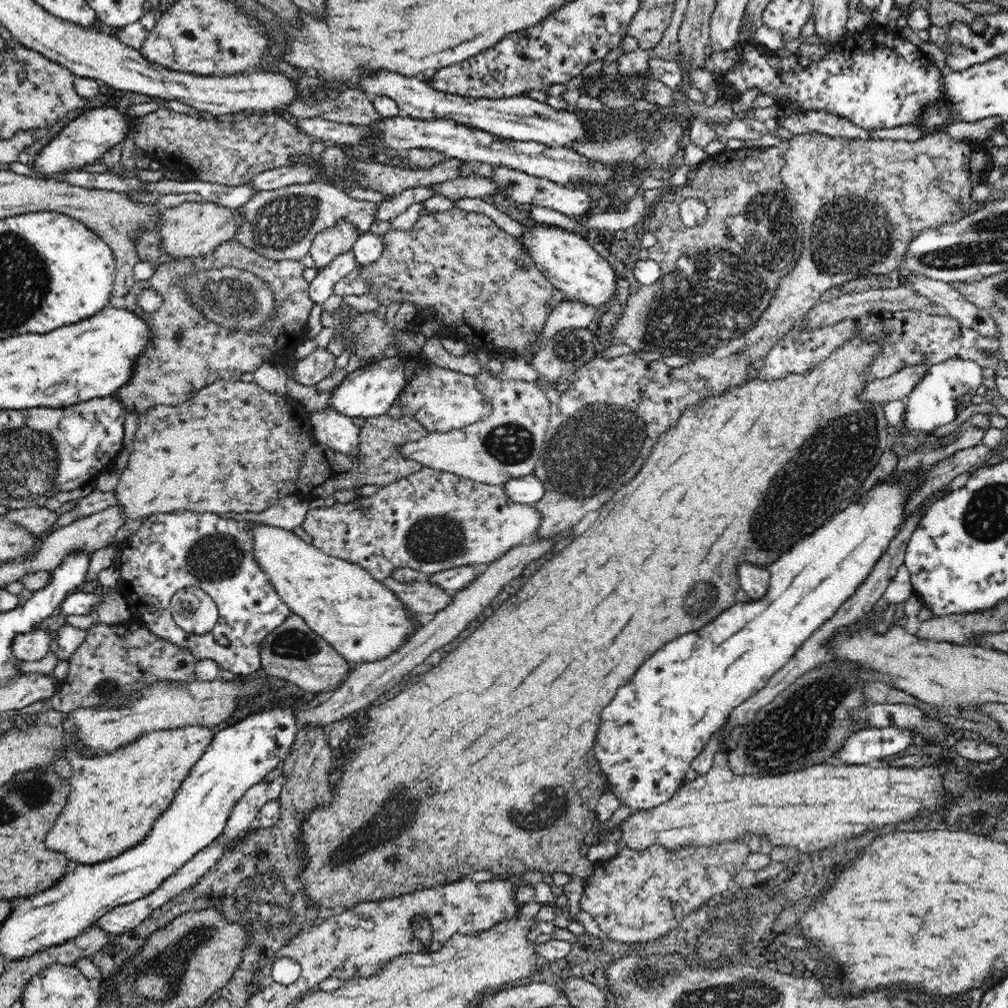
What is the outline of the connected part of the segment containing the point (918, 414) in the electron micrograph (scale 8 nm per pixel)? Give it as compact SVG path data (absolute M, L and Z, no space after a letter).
M953 358L929 365L920 382L904 398L904 427L909 432L930 434L936 428L952 422L959 413L971 406L970 400L982 382L982 367L973 360Z

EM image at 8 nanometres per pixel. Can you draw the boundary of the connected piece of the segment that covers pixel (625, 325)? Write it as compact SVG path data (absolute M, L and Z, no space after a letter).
M724 148L698 168L692 168L682 186L677 188L678 192L669 191L668 194L674 202L678 200L678 204L682 198L696 198L708 207L705 221L688 230L682 230L678 216L674 222L666 222L666 198L662 202L659 202L660 197L657 199L649 228L660 246L660 278L654 284L645 285L638 284L636 278L628 274L630 298L618 323L609 332L608 337L612 341L608 343L607 337L598 335L597 354L608 345L618 343L630 346L634 351L656 352L662 357L726 356L730 352L730 344L734 344L734 340L742 340L742 336L757 323L770 299L774 298L778 281L796 268L801 255L802 218L796 208L796 200L788 195L787 186L779 176L785 164L783 152L783 148Z

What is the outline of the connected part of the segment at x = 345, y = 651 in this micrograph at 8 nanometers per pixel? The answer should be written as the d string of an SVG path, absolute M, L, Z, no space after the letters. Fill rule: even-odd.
M257 523L250 533L254 537L254 555L258 565L268 575L280 599L288 605L293 614L300 616L316 635L326 640L338 655L351 665L388 658L400 650L419 630L419 622L413 618L417 614L413 614L394 595L394 591L386 587L382 581L374 579L361 566L328 556L313 544L306 543L295 533L284 528Z

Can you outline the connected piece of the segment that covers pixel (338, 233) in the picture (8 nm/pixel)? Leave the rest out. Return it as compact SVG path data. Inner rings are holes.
M343 218L333 227L319 232L312 239L309 250L316 263L316 269L326 268L337 256L350 251L359 235L354 223L348 223Z

